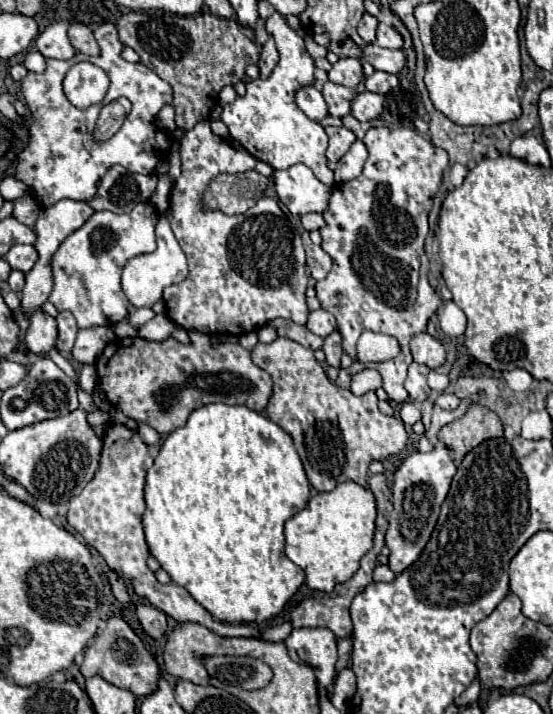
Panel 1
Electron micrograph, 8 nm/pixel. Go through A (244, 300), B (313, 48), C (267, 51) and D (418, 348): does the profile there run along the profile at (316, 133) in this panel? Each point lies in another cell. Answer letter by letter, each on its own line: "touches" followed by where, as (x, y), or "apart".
A: touches (250, 154)
B: touches (305, 46)
C: touches (277, 59)
D: apart

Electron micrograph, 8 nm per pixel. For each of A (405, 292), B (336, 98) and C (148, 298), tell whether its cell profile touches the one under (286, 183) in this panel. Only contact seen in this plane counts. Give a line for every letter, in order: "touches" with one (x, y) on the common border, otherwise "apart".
A: touches (328, 200)
B: apart
C: apart

